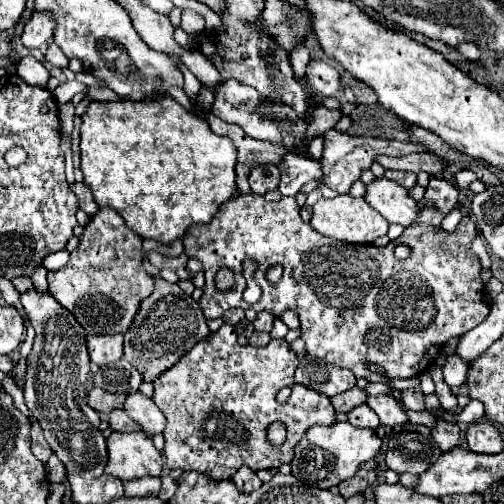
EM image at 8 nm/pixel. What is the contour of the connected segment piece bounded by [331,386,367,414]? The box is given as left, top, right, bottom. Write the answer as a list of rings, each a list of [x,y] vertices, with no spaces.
[[[351,388],[349,392],[343,392],[343,394],[339,394],[339,396],[333,396],[331,398],[331,402],[333,402],[333,406],[335,406],[335,410],[337,412],[349,412],[349,410],[353,410],[353,408],[357,408],[357,406],[361,406],[361,404],[365,404],[365,400],[367,400],[367,394],[365,394],[365,390],[361,390],[361,388]]]

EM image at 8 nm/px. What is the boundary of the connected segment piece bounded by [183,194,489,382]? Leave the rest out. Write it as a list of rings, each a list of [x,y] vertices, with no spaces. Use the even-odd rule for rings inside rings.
[[[237,194],[237,196],[233,196],[231,200],[227,200],[227,202],[219,208],[219,212],[215,214],[215,218],[213,218],[209,224],[195,224],[195,226],[191,226],[191,228],[185,232],[185,236],[183,236],[183,244],[185,244],[185,254],[187,254],[189,258],[197,258],[197,260],[203,264],[205,286],[203,286],[203,296],[201,296],[201,300],[199,300],[199,306],[201,306],[205,318],[221,318],[223,312],[229,310],[229,308],[245,308],[245,310],[247,310],[247,308],[253,308],[255,312],[267,310],[267,312],[271,312],[273,316],[279,316],[279,314],[285,312],[285,310],[293,310],[293,312],[297,312],[299,320],[301,320],[301,338],[303,338],[305,344],[307,344],[307,354],[317,356],[317,358],[321,358],[321,360],[325,360],[325,362],[329,362],[329,364],[335,364],[335,366],[339,366],[339,368],[349,368],[349,370],[355,374],[355,378],[365,378],[367,382],[389,382],[391,378],[411,378],[411,376],[421,374],[427,366],[431,366],[431,364],[435,362],[435,358],[439,356],[441,348],[445,346],[445,342],[447,342],[449,338],[461,338],[465,332],[469,332],[471,328],[475,328],[477,324],[481,324],[481,322],[489,316],[489,304],[485,302],[485,292],[483,292],[485,284],[483,284],[483,280],[481,280],[481,262],[479,262],[479,258],[471,252],[471,240],[473,240],[475,234],[477,234],[475,222],[473,222],[471,216],[467,216],[467,218],[463,218],[463,220],[459,222],[457,230],[451,232],[451,234],[445,232],[445,230],[435,230],[435,228],[431,228],[429,224],[417,224],[417,226],[411,226],[411,228],[403,230],[403,234],[401,234],[397,240],[389,242],[389,244],[383,246],[383,248],[373,246],[373,244],[347,244],[347,242],[339,242],[339,240],[325,238],[325,236],[321,236],[319,232],[315,232],[309,224],[305,224],[305,222],[301,220],[301,216],[299,216],[299,206],[297,206],[295,198],[283,196],[279,202],[267,202],[263,196],[255,196],[255,194]],[[399,244],[405,244],[405,246],[411,248],[411,256],[409,256],[409,258],[405,258],[405,260],[397,260],[397,258],[395,258],[393,250],[395,250],[395,246],[399,246]],[[247,256],[253,258],[253,260],[257,260],[257,264],[259,264],[257,272],[253,274],[255,282],[261,286],[261,298],[259,298],[257,304],[247,304],[247,302],[243,302],[243,290],[247,288],[247,282],[245,282],[245,276],[243,276],[241,262],[243,262]],[[277,264],[283,266],[283,276],[281,276],[279,282],[271,284],[271,282],[265,278],[265,274],[267,274],[267,270],[269,270],[271,266],[277,266]],[[219,268],[229,268],[229,270],[235,272],[237,284],[235,284],[233,290],[229,290],[229,292],[219,292],[219,290],[215,288],[215,274],[217,274]],[[365,362],[377,362],[377,364],[381,364],[381,366],[385,368],[385,372],[383,372],[383,374],[369,372],[369,370],[365,368]]]

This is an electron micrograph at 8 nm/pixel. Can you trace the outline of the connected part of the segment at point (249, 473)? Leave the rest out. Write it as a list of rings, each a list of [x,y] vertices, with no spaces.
[[[243,466],[243,468],[239,468],[239,470],[235,472],[233,482],[235,482],[237,488],[239,488],[241,492],[245,492],[245,494],[257,490],[259,484],[261,484],[261,480],[257,478],[257,474],[255,474],[251,468],[247,468],[247,466]]]

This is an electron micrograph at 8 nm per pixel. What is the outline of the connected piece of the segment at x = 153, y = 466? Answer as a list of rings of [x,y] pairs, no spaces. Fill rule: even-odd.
[[[113,432],[107,438],[109,464],[107,474],[119,480],[143,476],[159,476],[163,470],[163,454],[157,454],[153,440],[143,432]]]

